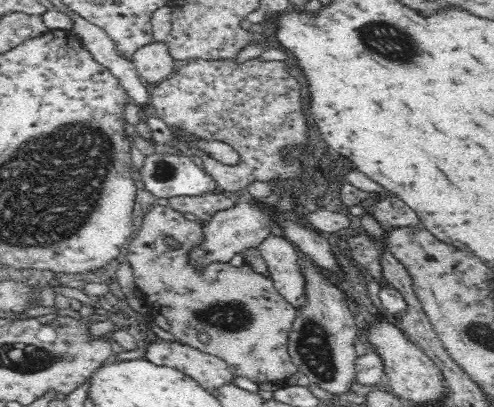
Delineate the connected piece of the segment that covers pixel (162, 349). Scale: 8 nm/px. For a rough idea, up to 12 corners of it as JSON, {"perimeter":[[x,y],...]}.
{"perimeter":[[154,342],[146,360],[204,390],[236,386],[228,362],[192,346]]}

